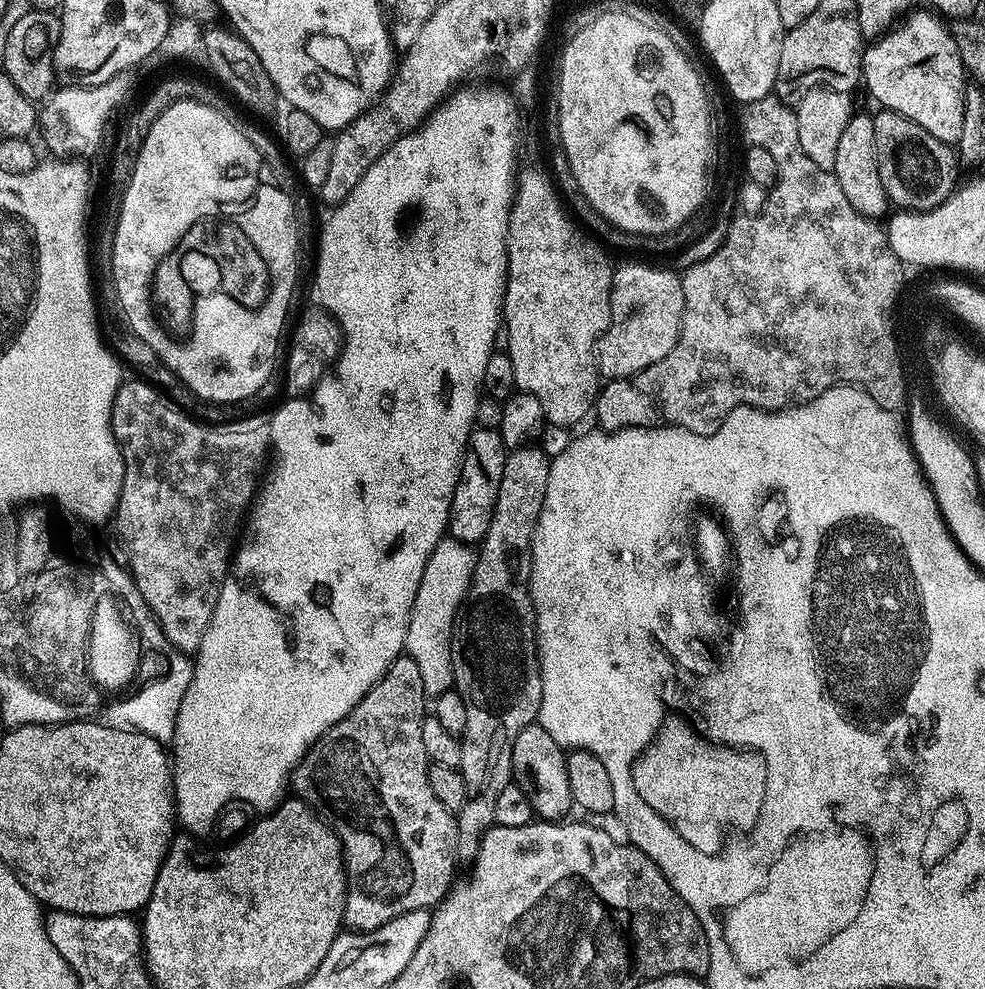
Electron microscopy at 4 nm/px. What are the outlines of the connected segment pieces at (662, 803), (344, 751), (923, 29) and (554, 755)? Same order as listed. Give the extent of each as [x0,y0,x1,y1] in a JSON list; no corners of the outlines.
[[632,747,766,855],[290,654,457,932],[862,11,966,146],[512,722,573,822]]

